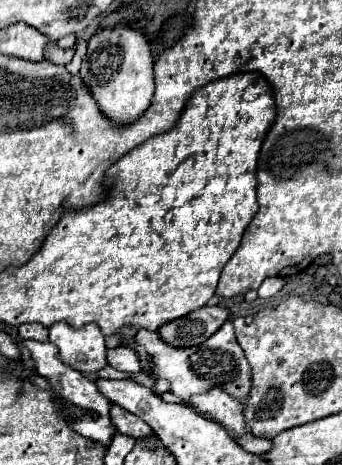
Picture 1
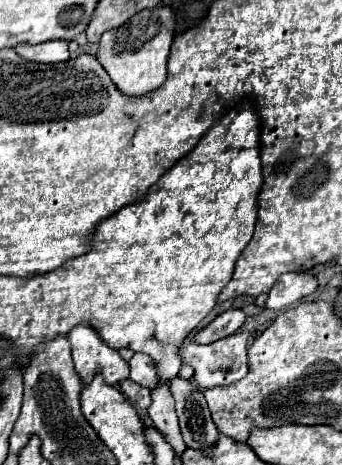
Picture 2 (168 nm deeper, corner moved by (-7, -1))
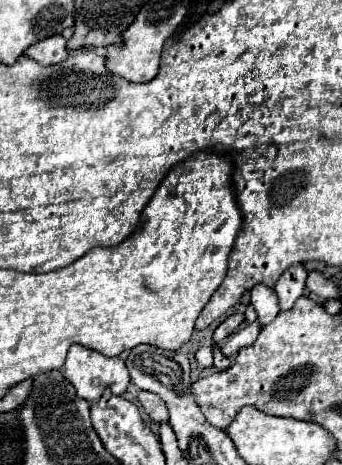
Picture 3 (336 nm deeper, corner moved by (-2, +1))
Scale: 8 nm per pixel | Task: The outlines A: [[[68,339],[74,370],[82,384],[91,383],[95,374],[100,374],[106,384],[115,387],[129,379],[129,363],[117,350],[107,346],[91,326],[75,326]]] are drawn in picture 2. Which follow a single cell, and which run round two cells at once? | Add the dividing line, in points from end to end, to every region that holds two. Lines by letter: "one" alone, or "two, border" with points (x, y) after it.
A: one

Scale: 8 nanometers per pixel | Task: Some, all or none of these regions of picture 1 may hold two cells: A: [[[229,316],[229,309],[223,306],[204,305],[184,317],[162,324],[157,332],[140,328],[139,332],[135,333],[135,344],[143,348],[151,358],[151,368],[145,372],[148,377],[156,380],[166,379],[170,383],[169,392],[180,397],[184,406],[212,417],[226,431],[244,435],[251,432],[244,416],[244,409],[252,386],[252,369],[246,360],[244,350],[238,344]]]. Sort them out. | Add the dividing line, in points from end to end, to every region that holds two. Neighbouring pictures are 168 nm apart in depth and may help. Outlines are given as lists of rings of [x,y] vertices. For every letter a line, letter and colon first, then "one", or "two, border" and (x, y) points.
A: two, border (228, 320), (210, 336), (193, 345), (177, 347), (167, 344), (157, 332)

